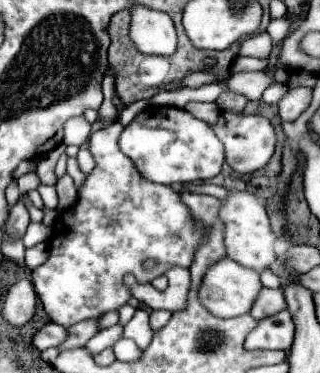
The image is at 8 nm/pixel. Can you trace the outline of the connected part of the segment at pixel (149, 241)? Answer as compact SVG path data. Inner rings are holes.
M115 120L109 126L91 134L89 150L97 166L91 174L87 174L87 180L79 190L79 198L75 206L65 210L57 220L53 228L53 240L49 244L47 262L33 270L33 286L37 284L37 294L43 302L47 316L51 318L51 322L61 324L65 328L89 318L99 318L101 314L109 310L119 310L123 304L127 304L131 292L123 284L125 274L133 274L137 282L147 284L157 276L161 276L173 264L189 268L193 252L203 236L201 228L195 228L193 218L187 206L179 200L177 192L169 186L161 186L143 178L143 174L135 168L133 160L129 160L119 150L121 132L123 132L123 124ZM147 258L155 258L159 266L155 270L143 270L141 264Z

